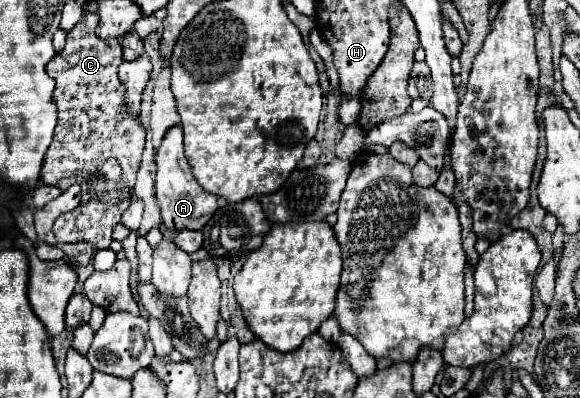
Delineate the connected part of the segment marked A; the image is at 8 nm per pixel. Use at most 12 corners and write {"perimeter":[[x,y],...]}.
{"perimeter":[[180,126],[156,152],[156,198],[170,230],[218,210],[188,168]]}

